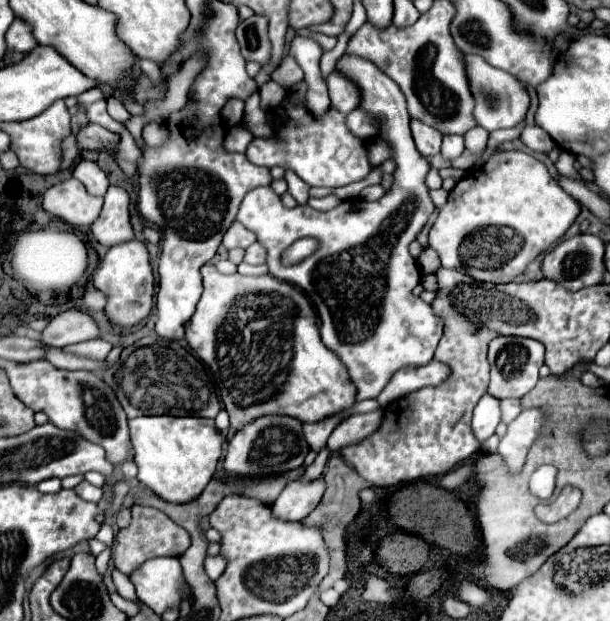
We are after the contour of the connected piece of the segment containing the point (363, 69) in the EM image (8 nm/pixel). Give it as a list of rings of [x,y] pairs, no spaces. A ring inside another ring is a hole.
[[[343,55],[337,61],[337,69],[359,85],[363,93],[361,109],[377,117],[381,137],[387,139],[395,151],[393,159],[397,161],[397,171],[393,187],[379,201],[369,203],[363,199],[347,199],[329,211],[315,211],[309,205],[287,209],[271,187],[259,187],[243,199],[237,221],[255,231],[259,243],[267,249],[269,273],[281,281],[301,287],[315,303],[321,315],[321,339],[337,353],[355,383],[355,401],[363,401],[377,397],[389,383],[391,375],[401,367],[429,363],[441,339],[441,319],[435,317],[429,303],[413,297],[411,293],[417,281],[421,281],[421,273],[407,249],[435,207],[425,187],[429,161],[413,143],[409,129],[411,117],[399,85],[371,61],[353,55]],[[301,235],[313,235],[319,239],[319,251],[295,267],[283,267],[279,263],[279,253]],[[385,245],[393,245],[393,249],[387,261],[383,287]]]

